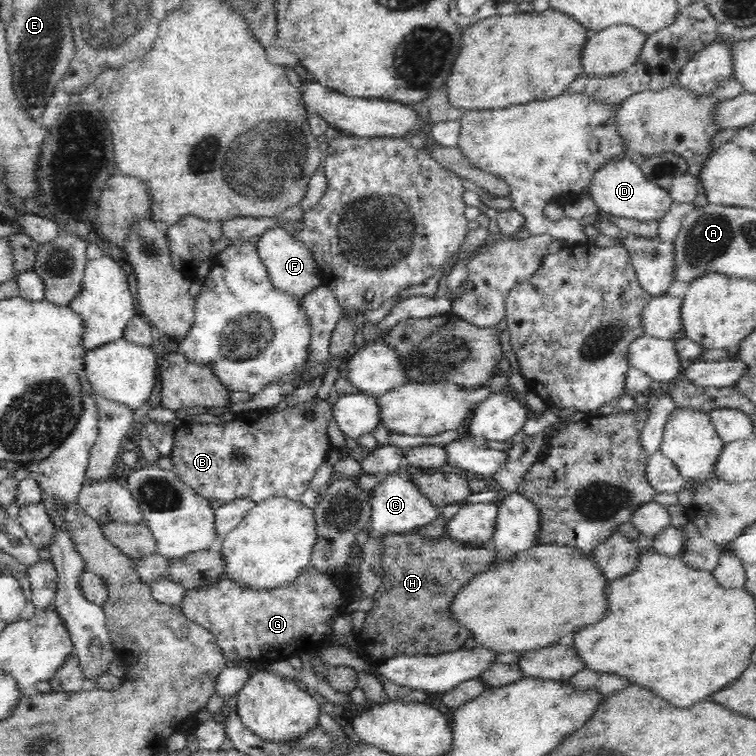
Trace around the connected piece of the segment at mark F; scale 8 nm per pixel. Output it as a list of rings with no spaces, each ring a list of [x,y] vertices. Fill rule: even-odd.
[[[276,227],[267,229],[256,239],[258,251],[262,254],[262,259],[266,261],[274,283],[279,288],[283,288],[287,292],[293,292],[295,296],[300,298],[312,293],[318,286],[325,285],[324,271],[318,263],[314,251],[306,245],[306,241],[302,241],[297,233],[292,234],[284,227]]]

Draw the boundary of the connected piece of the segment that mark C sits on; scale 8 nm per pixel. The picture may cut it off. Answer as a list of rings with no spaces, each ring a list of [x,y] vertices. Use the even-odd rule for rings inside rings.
[[[400,474],[387,475],[380,478],[380,484],[374,491],[374,512],[372,512],[372,525],[370,529],[373,534],[383,535],[390,531],[396,534],[415,531],[422,526],[432,525],[442,517],[442,508],[434,503],[434,499],[422,491],[422,487],[408,476]]]

